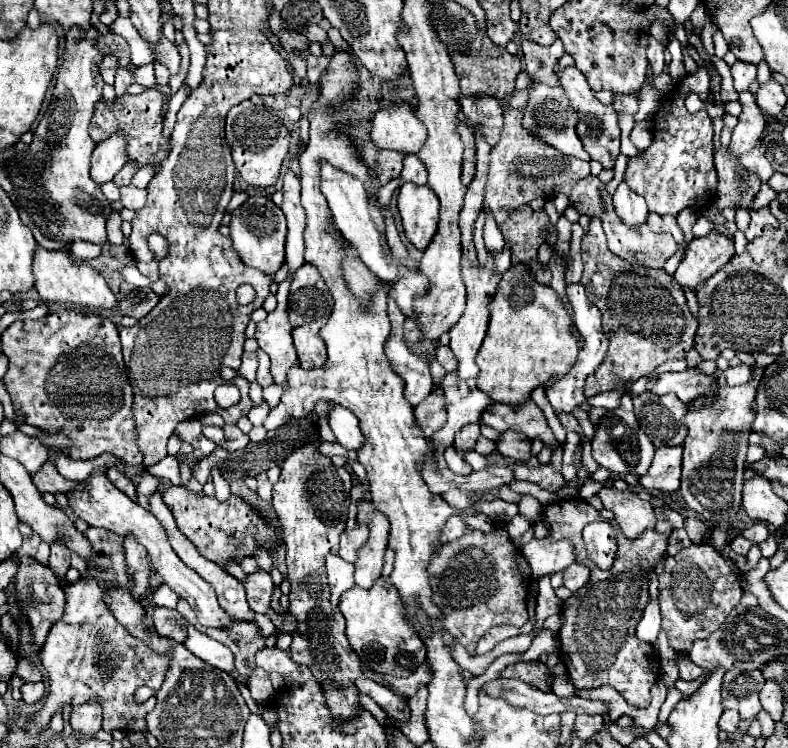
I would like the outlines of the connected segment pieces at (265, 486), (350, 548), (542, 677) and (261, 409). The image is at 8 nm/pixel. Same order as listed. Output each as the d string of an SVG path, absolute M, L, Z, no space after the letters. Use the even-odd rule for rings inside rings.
M260 472L260 474L256 476L256 482L258 482L258 488L256 488L258 496L260 496L264 502L270 502L270 500L272 500L272 484L270 484L266 472Z
M356 524L354 528L346 528L340 534L340 556L346 562L354 562L358 548L364 546L366 540L368 540L368 526Z
M514 662L514 664L506 666L500 672L500 676L524 680L542 692L550 692L550 688L552 688L552 676L544 662Z
M262 402L260 406L254 406L252 408L252 424L254 426L262 426L262 422L264 422L264 418L268 416L268 412L270 412L270 406L268 406L268 402Z

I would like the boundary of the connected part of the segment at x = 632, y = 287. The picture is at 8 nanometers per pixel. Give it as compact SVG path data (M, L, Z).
M598 218L590 220L590 230L582 236L582 262L582 284L588 300L600 308L602 326L610 340L604 362L586 382L586 398L650 376L670 358L686 358L694 344L698 320L688 310L684 292L672 276L616 258L606 246Z

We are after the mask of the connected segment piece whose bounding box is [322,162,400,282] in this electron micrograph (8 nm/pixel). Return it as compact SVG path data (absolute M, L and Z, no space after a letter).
M324 162L322 166L322 194L328 200L328 206L332 210L332 218L336 228L340 230L340 234L356 248L358 256L362 258L362 262L380 278L380 280L388 280L394 282L398 278L398 262L392 260L392 264L388 264L386 254L382 252L382 244L380 244L380 234L370 218L370 192L364 188L364 184L356 178L350 178L350 174L344 174L342 170L336 170L334 166L328 166Z

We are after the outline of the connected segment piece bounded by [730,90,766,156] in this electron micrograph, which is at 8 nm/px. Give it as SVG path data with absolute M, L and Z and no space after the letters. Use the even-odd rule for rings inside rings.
M750 90L742 92L738 102L742 104L742 114L738 116L738 124L734 128L732 144L730 144L734 156L740 156L748 148L752 148L766 126L766 116L756 106L756 98L754 98L754 94L750 94Z

